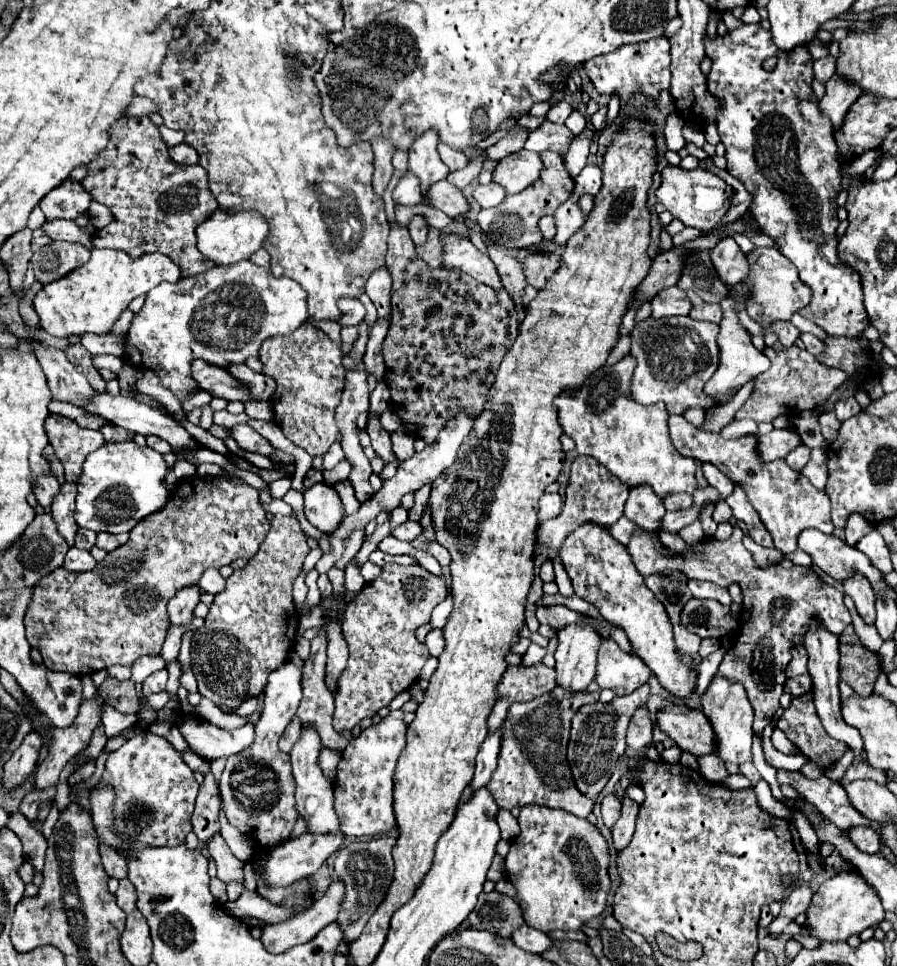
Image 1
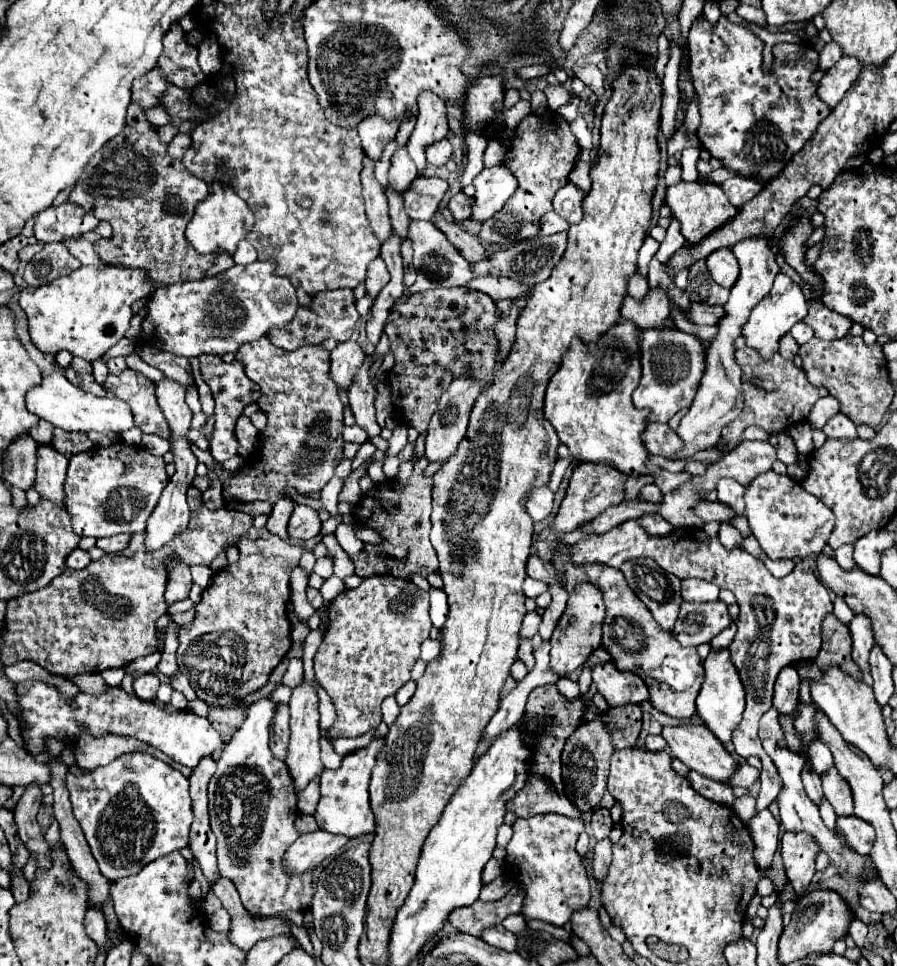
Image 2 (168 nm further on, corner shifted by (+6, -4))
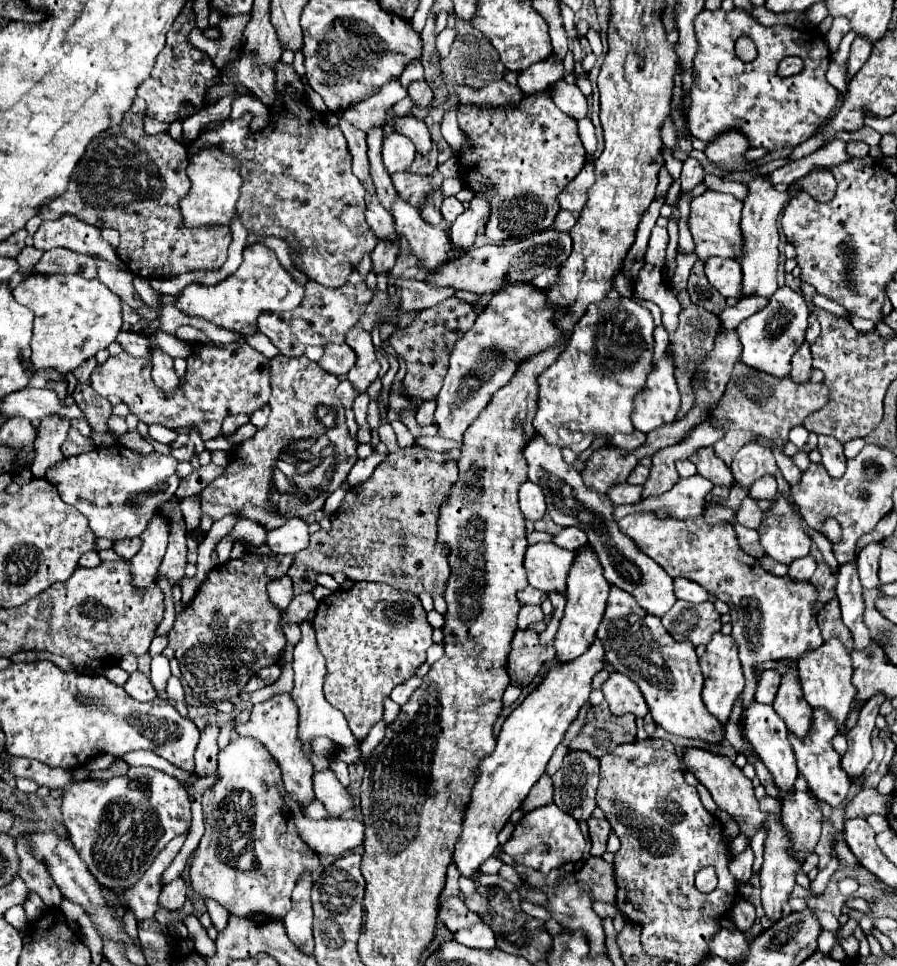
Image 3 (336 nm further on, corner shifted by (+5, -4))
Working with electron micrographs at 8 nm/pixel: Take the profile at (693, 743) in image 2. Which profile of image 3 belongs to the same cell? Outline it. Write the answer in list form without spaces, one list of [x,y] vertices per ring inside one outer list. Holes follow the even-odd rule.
[[[698,747],[684,749],[682,759],[684,759],[684,767],[692,775],[696,775],[696,779],[712,793],[714,801],[718,803],[718,809],[730,813],[734,817],[734,821],[740,823],[740,833],[744,833],[746,837],[754,837],[754,833],[762,827],[764,817],[758,809],[758,799],[754,797],[754,785],[742,773],[742,769],[736,767],[726,755],[716,755],[716,753],[710,753],[706,749],[698,749]]]

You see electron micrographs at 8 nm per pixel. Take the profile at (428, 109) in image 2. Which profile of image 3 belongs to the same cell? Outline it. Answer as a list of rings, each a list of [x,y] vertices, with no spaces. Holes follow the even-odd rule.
[[[414,81],[408,85],[408,97],[414,101],[416,109],[428,109],[432,103],[432,89],[428,87],[428,83],[422,81]]]

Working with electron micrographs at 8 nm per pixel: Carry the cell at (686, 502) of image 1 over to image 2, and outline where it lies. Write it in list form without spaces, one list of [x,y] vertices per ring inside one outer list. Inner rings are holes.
[[[645,485],[639,493],[639,499],[649,501],[649,503],[659,503],[661,501],[661,491],[655,485]]]

